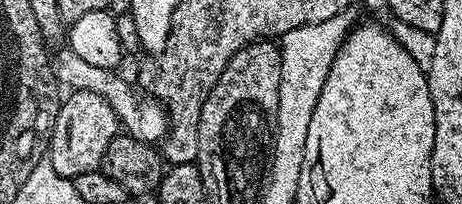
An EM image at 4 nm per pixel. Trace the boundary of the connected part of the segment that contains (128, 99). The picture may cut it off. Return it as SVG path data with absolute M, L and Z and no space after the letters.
M62 49L57 57L55 55L55 62L52 66L57 82L62 88L99 93L99 97L103 97L107 101L107 105L111 105L111 109L115 109L118 124L128 134L134 135L139 141L154 145L160 144L165 138L166 132L169 130L169 116L166 114L166 108L148 94L133 87L132 91L128 81L123 76L117 75L121 73L116 70L99 69L99 65L91 65L87 61L83 61L83 57L79 57L74 51L68 49Z

